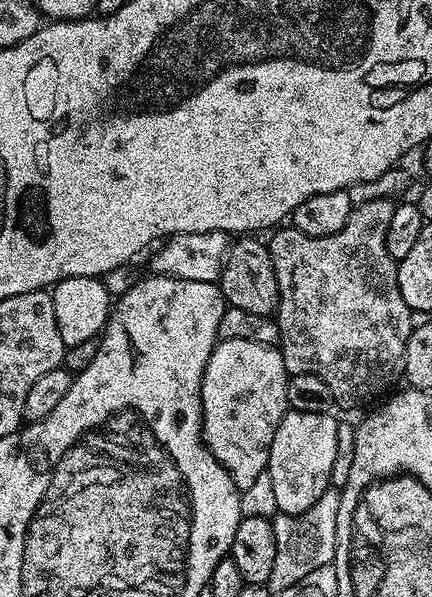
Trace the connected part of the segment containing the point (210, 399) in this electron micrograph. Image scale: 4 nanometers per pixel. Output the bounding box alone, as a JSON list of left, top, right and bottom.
[201,338,290,490]

